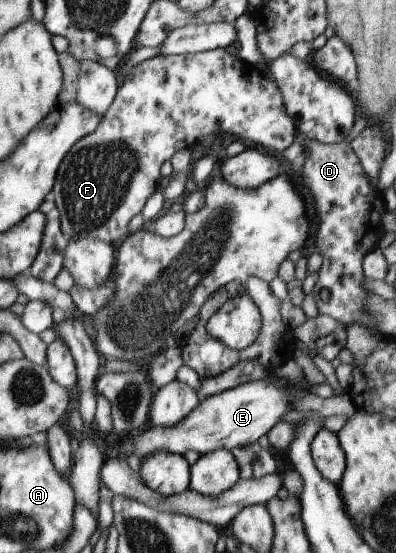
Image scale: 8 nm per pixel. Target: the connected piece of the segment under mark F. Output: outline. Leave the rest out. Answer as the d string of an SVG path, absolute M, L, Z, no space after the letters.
M217 48L210 52L187 55L158 55L135 65L124 78L121 87L118 88L115 101L111 104L109 110L105 112L105 115L102 116L97 129L88 136L81 138L76 144L73 144L71 151L67 152L67 156L63 158L63 162L59 166L52 192L55 195L55 207L59 211L63 235L68 240L87 236L103 240L111 245L117 242L117 240L121 242L123 236L128 235L130 220L138 213L142 213L147 200L161 186L162 176L160 169L163 163L167 160L172 160L174 154L180 149L192 149L197 144L197 137L211 136L211 134L223 136L226 142L230 139L242 141L242 144L245 146L261 149L271 155L281 156L290 145L294 144L297 131L294 121L287 115L285 106L283 105L282 93L274 82L267 78L257 67L243 63L239 58L227 54L224 49Z

